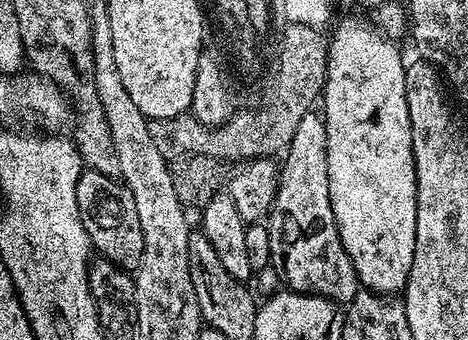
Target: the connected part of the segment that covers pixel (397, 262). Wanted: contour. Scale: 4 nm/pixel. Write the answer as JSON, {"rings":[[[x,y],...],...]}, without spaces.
{"rings":[[[345,16],[337,24],[333,37],[328,37],[329,65],[325,68],[325,112],[323,119],[327,130],[327,178],[329,179],[329,197],[331,210],[335,214],[335,222],[339,230],[339,238],[343,242],[343,250],[351,258],[351,266],[355,266],[358,285],[370,292],[378,292],[380,296],[393,296],[404,293],[405,283],[411,274],[411,262],[415,258],[415,230],[417,229],[417,179],[415,178],[415,158],[411,142],[411,118],[407,114],[407,90],[405,89],[406,61],[401,61],[401,52],[394,41],[388,40],[374,27],[368,19],[360,20],[357,16]]]}

